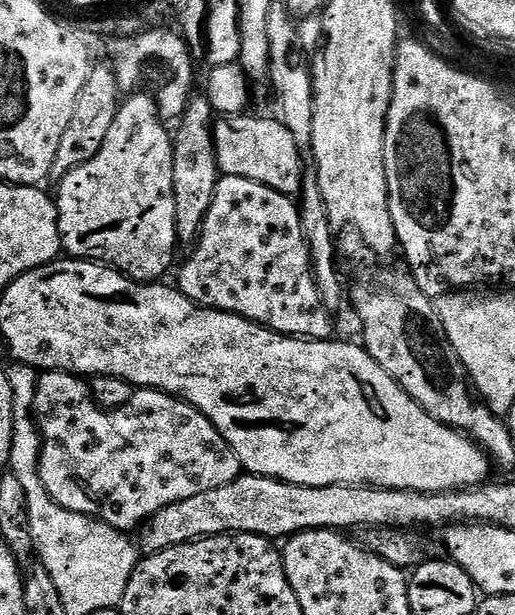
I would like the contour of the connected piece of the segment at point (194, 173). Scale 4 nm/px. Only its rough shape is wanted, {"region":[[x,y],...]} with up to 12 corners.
{"region":[[210,98],[173,135],[175,234],[194,244],[221,178]]}

